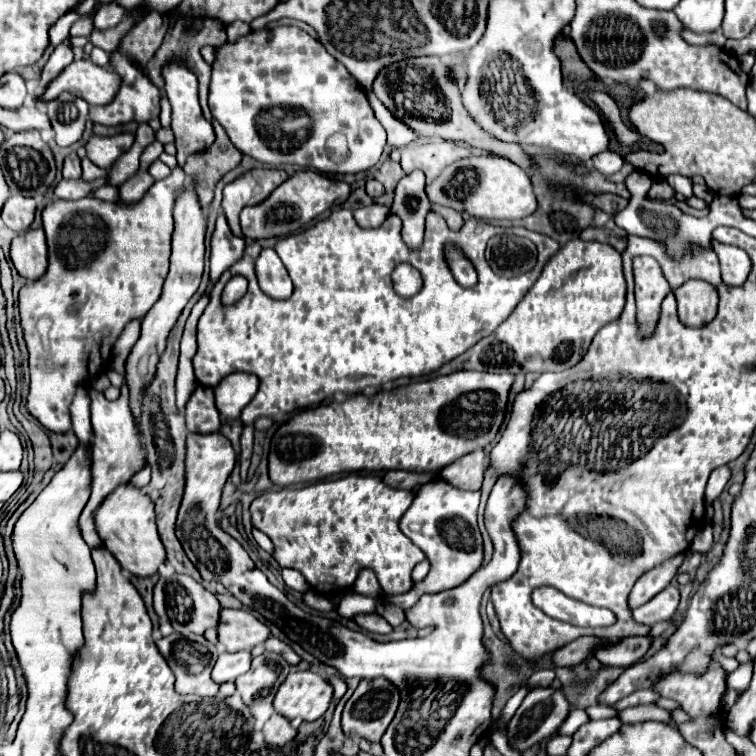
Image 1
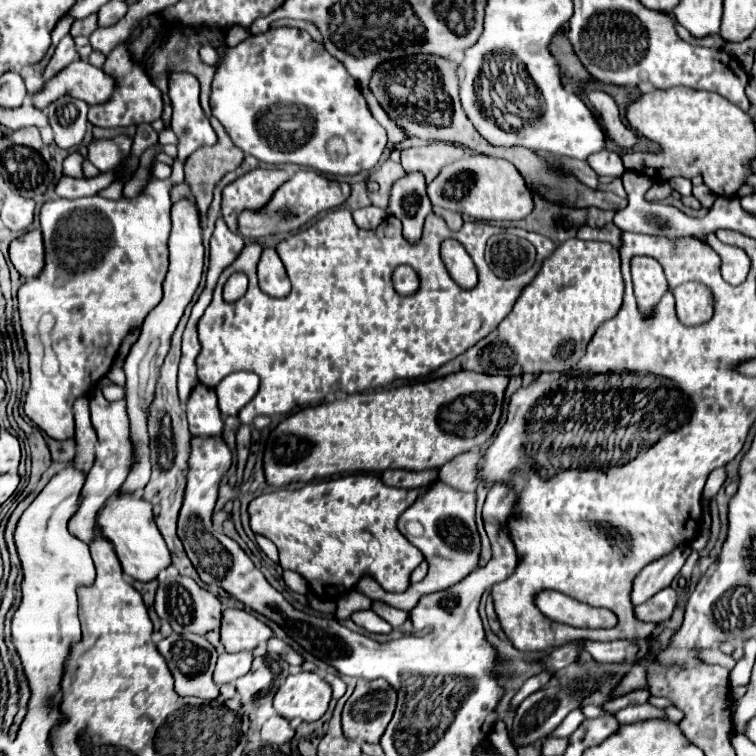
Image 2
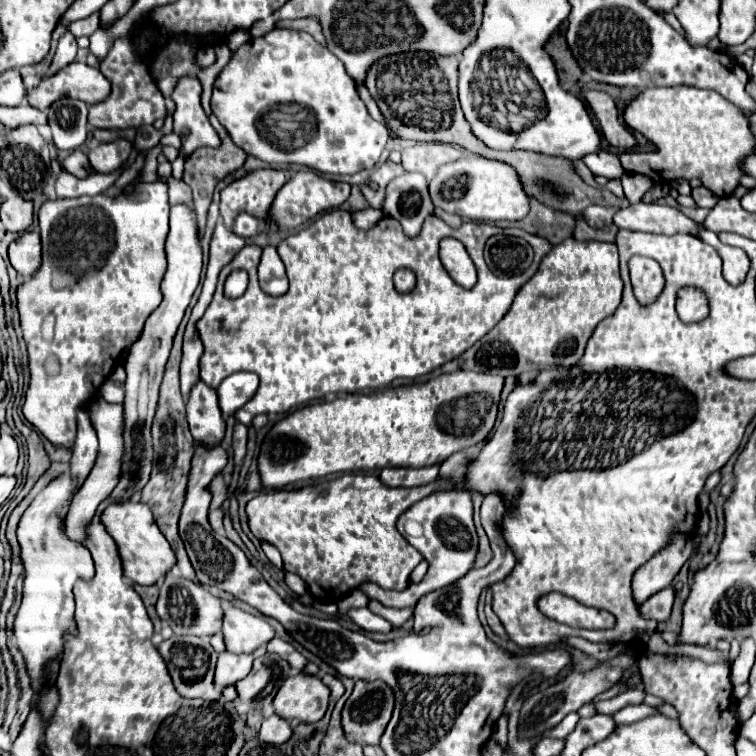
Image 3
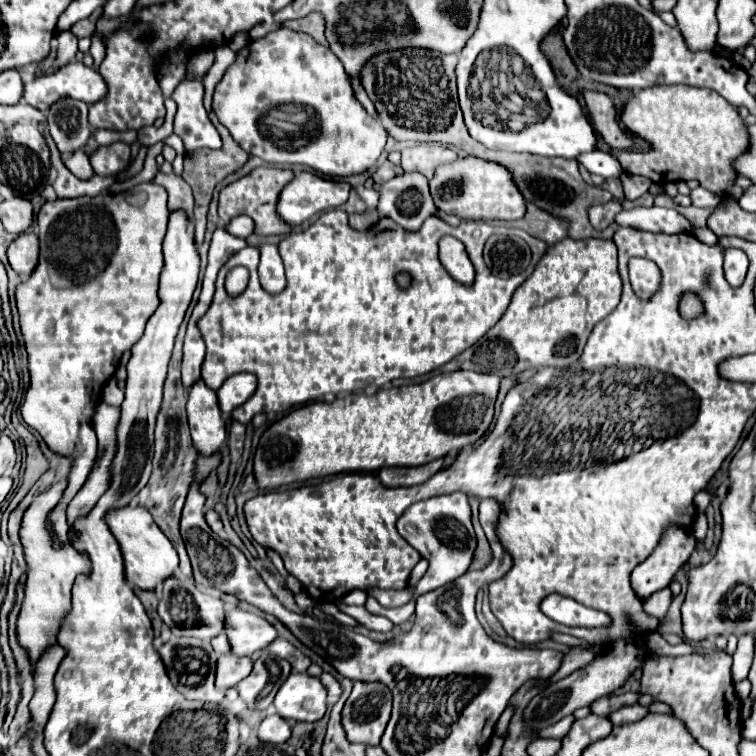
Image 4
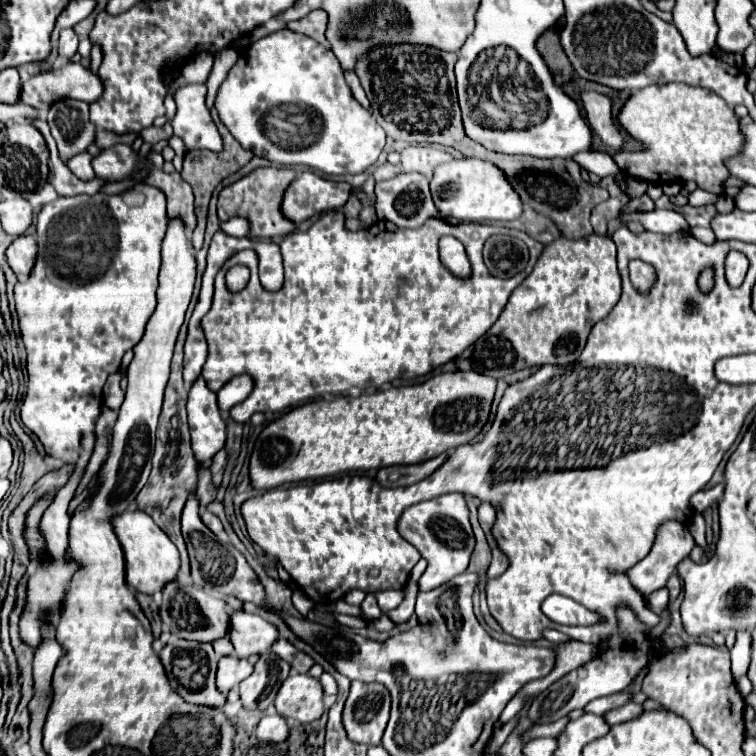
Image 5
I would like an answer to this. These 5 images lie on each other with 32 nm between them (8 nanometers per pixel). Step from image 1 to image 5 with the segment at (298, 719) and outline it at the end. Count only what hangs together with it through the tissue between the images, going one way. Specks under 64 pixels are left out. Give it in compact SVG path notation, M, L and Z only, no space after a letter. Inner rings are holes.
M296 674L284 680L276 694L276 710L282 718L292 718L302 724L322 716L322 686L320 680L308 674Z

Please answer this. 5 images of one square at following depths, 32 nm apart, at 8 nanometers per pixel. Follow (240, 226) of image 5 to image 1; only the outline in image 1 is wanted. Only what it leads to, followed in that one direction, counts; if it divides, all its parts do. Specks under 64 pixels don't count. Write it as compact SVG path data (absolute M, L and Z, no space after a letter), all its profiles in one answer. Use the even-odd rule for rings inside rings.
M298 170L284 184L280 184L280 188L276 188L276 192L272 192L272 196L264 204L258 204L258 208L242 210L240 214L242 234L244 238L250 240L266 240L266 238L296 232L302 226L306 226L310 220L314 220L318 214L344 204L348 196L350 196L350 184L328 178L314 170Z

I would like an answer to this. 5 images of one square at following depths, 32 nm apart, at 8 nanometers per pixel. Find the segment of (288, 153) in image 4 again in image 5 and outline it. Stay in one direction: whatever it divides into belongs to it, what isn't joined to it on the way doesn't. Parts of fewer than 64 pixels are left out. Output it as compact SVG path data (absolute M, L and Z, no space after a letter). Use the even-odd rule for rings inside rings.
M288 28L258 40L246 56L238 58L218 90L216 108L232 136L256 156L286 166L304 164L330 176L364 172L378 160L386 142L386 134L372 114L352 98L336 56L312 38Z

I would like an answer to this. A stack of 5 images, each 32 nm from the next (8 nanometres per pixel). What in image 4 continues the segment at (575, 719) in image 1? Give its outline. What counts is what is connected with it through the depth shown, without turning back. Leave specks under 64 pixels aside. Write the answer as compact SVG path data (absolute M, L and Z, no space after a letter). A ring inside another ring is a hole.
M566 716L566 718L558 720L556 724L546 726L544 730L540 728L540 730L538 730L538 736L540 736L540 738L562 738L562 736L568 732L568 728L570 728L572 722L574 722L574 716Z

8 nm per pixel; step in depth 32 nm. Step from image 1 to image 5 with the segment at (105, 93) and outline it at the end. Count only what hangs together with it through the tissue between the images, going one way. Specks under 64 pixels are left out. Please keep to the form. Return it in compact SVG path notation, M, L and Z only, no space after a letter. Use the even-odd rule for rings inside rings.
M68 62L62 68L38 72L22 82L20 100L38 112L48 112L48 108L62 98L84 100L90 104L100 98L102 90L98 76L78 62Z

